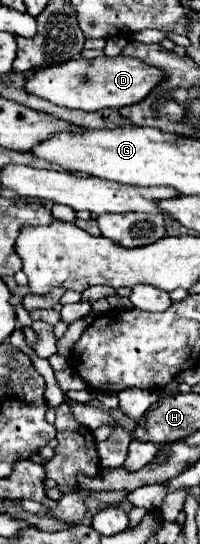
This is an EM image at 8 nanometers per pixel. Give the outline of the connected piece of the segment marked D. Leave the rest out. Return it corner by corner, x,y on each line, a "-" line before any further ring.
97,57
97,59
73,59
53,67
37,67
33,75
25,81
25,91
47,99
55,105
81,109
81,111
99,111
99,109
121,109
123,105
139,103
159,81
163,73
155,67
141,63
139,59
131,57

